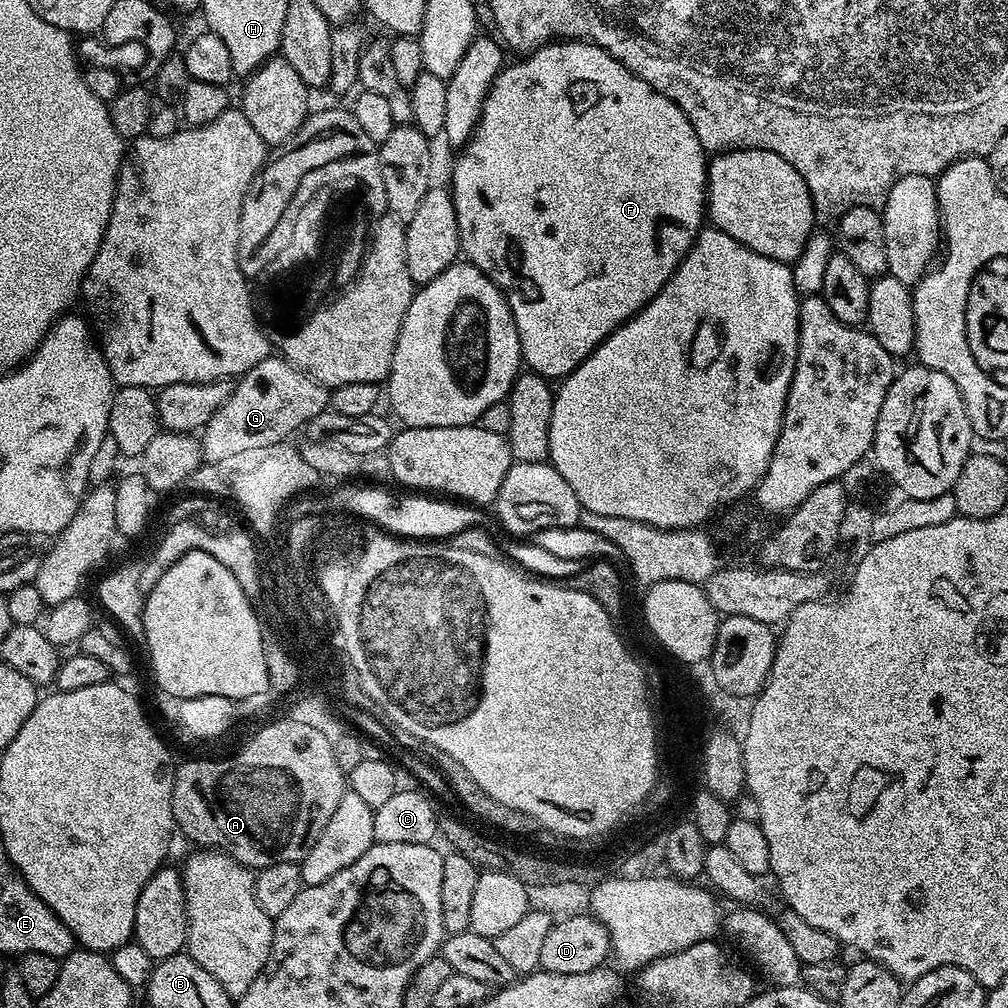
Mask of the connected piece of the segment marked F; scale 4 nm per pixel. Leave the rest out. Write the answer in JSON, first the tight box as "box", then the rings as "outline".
{"box":[450,38,710,378],"outline":[[[568,38],[563,42],[543,45],[520,58],[517,64],[511,64],[501,68],[488,97],[484,99],[484,112],[470,144],[472,172],[468,172],[466,161],[458,161],[456,185],[451,185],[450,191],[456,201],[463,255],[475,268],[488,273],[488,277],[499,286],[510,311],[516,308],[516,300],[512,300],[508,284],[570,284],[570,328],[534,328],[534,366],[531,371],[545,378],[563,378],[569,376],[609,334],[650,303],[684,263],[685,256],[691,252],[698,233],[706,224],[710,160],[684,111],[666,98],[666,94],[658,94],[654,86],[642,82],[642,78],[626,70],[622,62],[594,43]]]}

